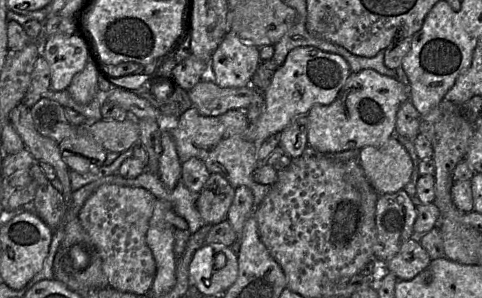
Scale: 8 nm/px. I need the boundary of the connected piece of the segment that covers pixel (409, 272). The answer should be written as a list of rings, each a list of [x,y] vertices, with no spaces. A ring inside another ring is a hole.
[[[419,237],[407,240],[400,251],[385,264],[385,270],[394,273],[399,280],[411,280],[424,271],[432,259],[421,245]]]

